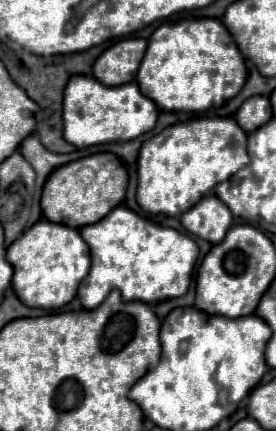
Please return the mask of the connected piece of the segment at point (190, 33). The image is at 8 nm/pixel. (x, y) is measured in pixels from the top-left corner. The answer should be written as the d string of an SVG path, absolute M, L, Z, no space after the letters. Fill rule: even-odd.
M215 18L164 23L149 38L145 58L137 72L141 94L167 112L205 112L239 94L247 80L243 56L231 34Z

